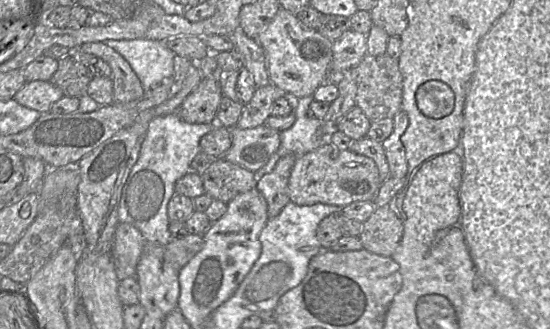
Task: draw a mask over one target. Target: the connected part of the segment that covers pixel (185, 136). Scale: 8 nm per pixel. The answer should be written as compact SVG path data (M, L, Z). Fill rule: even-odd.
M176 113L158 116L150 121L138 160L131 169L118 202L120 223L138 229L147 243L164 245L173 239L169 233L167 207L175 195L175 184L191 171L191 161L201 152L200 139L215 126L218 126L215 122L190 124L181 120Z

